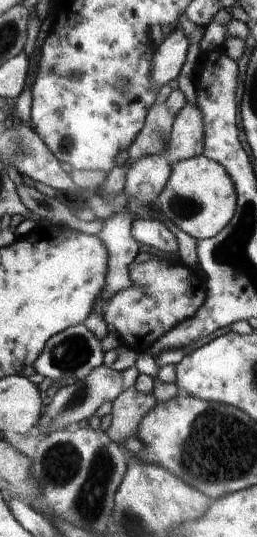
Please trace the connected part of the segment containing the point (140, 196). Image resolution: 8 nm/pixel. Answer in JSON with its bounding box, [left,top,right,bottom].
[123,157,171,205]

